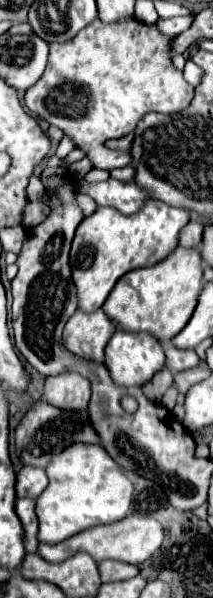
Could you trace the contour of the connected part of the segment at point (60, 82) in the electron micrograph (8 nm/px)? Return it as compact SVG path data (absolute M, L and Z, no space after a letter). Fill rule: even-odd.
M124 18L114 24L104 24L100 20L94 20L82 32L78 32L70 42L50 44L46 72L34 86L26 90L24 104L32 116L58 126L68 138L72 138L74 144L86 152L86 158L92 162L94 168L100 170L122 168L130 162L130 152L106 150L104 146L106 140L122 138L134 132L136 124L146 112L180 112L194 98L194 88L182 78L182 72L172 66L170 42L172 38L162 36L154 24L152 26L142 24L136 18ZM148 66L156 66L154 72L148 74L146 72Z

